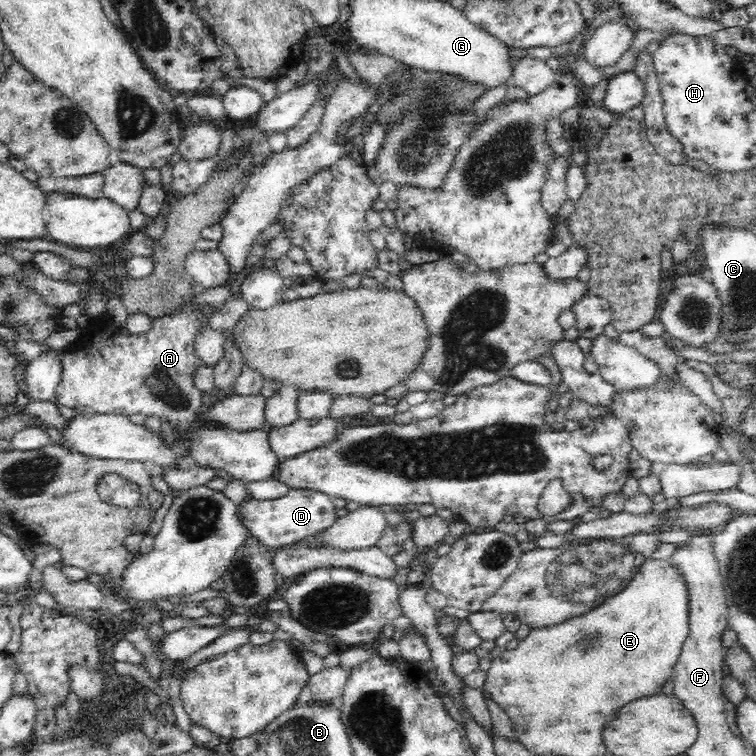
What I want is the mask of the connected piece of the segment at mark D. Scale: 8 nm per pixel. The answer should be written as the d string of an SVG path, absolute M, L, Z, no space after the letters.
M291 489L287 496L276 500L250 499L241 504L241 514L244 523L248 525L252 536L271 549L297 544L302 539L308 539L324 532L338 520L338 510L332 504L328 494L314 490Z

